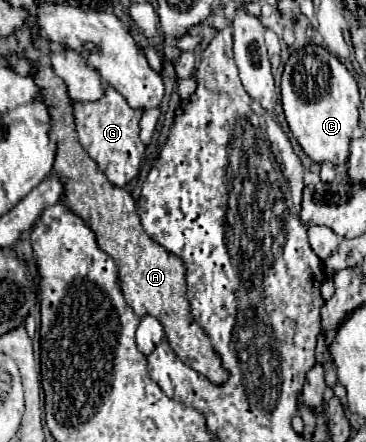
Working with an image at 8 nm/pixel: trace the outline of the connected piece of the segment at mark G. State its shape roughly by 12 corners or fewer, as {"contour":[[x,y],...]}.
{"contour":[[112,87],[72,103],[80,145],[112,185],[136,177],[142,111]]}

